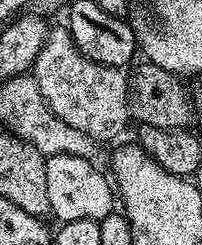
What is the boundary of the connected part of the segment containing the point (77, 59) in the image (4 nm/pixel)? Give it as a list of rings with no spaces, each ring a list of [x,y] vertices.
[[[53,27],[48,33],[38,58],[32,63],[31,76],[42,90],[42,98],[66,122],[82,130],[97,142],[112,140],[130,121],[130,97],[128,94],[128,72],[124,68],[111,68],[94,62],[78,50],[76,39],[67,27]]]

